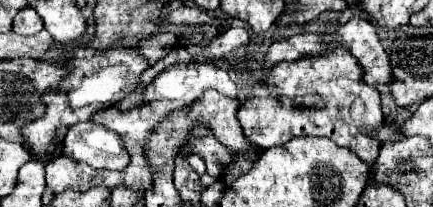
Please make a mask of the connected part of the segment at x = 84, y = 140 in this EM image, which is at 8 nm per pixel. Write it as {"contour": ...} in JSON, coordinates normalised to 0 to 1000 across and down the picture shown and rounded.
{"contour":[[[215,580],[159,618],[145,676],[145,744],[164,773],[238,821],[284,821],[303,783],[279,657]]]}

